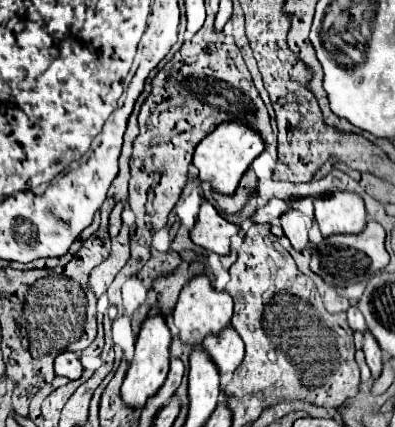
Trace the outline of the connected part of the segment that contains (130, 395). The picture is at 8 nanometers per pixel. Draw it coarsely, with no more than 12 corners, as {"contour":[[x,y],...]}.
{"contour":[[149,311],[121,399],[141,409],[169,371],[165,317]]}

